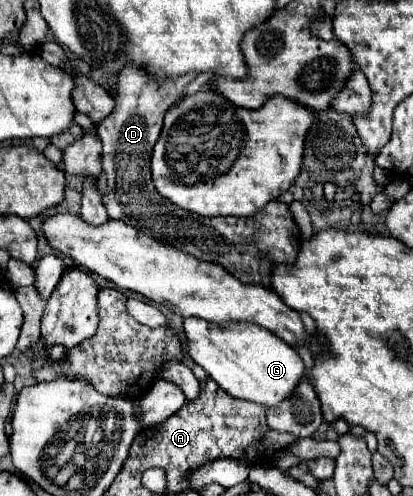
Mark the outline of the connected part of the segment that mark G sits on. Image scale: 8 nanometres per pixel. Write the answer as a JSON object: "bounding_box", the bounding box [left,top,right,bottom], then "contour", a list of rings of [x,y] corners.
{"bounding_box":[183,317,305,407],"contour":[[[187,317],[183,329],[191,359],[203,367],[223,391],[237,399],[267,407],[279,405],[305,375],[305,365],[297,351],[285,345],[277,335],[269,335],[263,327],[253,327],[253,323],[225,323],[225,327],[219,327],[197,317]]]}

